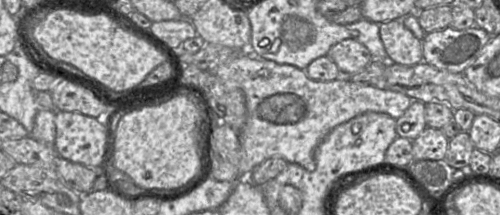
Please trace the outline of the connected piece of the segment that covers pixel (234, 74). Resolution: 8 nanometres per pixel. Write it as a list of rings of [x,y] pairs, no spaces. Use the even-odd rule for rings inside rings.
[[[258,56],[225,62],[213,72],[230,84],[238,84],[245,93],[246,122],[240,132],[241,179],[246,179],[257,166],[272,157],[281,157],[288,163],[314,171],[314,151],[335,127],[367,112],[385,113],[397,120],[412,103],[405,94],[357,83],[347,77],[315,81],[305,70]]]

